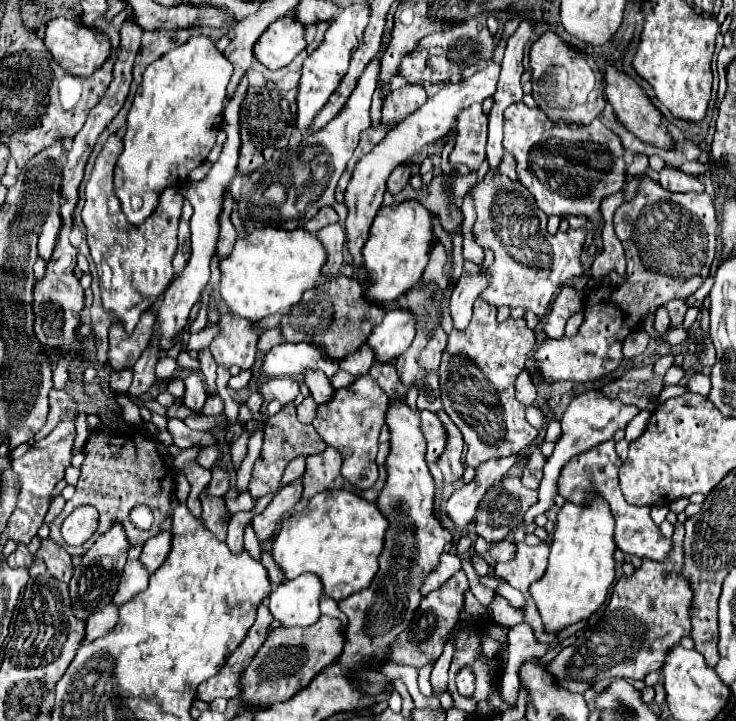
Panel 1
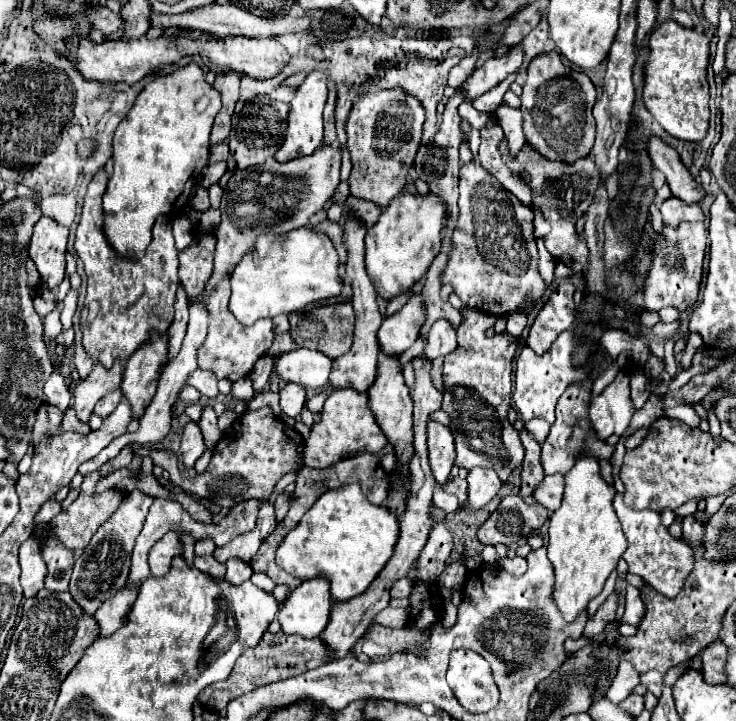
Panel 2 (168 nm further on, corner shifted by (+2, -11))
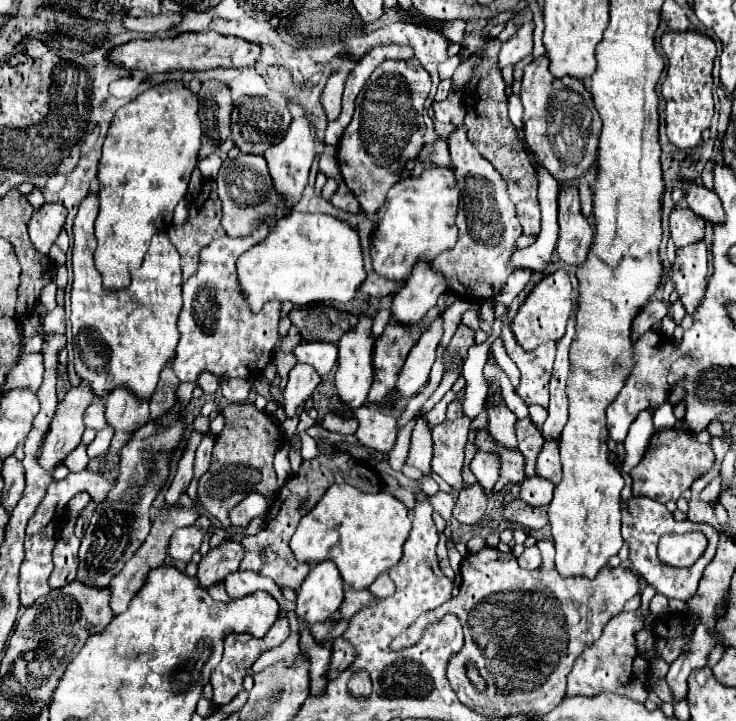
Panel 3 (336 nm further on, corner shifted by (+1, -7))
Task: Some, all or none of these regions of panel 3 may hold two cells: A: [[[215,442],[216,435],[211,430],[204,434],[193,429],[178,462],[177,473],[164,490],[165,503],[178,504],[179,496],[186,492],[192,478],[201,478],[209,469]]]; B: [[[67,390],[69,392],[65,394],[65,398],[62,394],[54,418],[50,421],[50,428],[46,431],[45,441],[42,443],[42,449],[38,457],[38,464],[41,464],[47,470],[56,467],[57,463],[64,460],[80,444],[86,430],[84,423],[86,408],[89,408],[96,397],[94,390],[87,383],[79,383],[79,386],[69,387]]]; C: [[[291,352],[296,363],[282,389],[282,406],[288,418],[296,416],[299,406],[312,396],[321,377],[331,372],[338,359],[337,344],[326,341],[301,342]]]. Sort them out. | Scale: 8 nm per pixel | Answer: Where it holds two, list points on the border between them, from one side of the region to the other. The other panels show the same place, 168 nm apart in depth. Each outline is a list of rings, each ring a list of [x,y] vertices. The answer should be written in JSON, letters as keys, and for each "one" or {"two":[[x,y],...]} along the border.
{"A":{"two":[[203,433],[193,455],[192,471],[194,476]]},"B":"one","C":{"two":[[296,363],[308,363],[321,376]]}}

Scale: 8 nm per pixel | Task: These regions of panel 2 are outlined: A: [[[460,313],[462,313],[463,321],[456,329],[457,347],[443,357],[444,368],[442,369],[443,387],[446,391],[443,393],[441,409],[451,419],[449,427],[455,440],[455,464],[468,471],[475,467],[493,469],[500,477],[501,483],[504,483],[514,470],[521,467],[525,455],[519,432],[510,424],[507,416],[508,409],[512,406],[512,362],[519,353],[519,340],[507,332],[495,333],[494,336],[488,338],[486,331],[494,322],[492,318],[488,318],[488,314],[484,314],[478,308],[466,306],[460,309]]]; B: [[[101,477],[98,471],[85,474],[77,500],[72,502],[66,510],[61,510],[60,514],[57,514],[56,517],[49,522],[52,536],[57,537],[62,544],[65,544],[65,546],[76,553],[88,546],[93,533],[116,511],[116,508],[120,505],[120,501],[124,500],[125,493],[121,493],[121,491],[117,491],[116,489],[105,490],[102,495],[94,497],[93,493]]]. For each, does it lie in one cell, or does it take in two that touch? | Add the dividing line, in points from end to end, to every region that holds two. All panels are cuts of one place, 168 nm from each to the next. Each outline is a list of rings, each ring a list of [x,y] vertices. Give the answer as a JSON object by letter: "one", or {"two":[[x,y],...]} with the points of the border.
{"A":"one","B":"one"}

